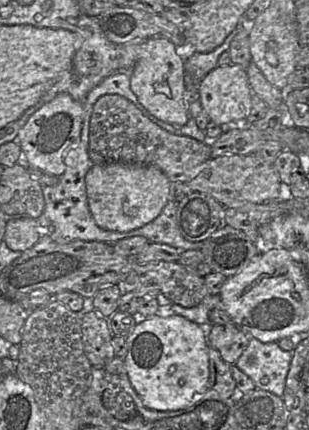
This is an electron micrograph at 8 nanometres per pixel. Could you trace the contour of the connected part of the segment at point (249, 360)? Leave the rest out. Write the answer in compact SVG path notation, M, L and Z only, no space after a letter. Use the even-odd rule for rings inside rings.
M249 338L246 349L234 365L253 380L257 389L282 397L292 358L292 351L281 349L277 342L262 343L255 338Z

